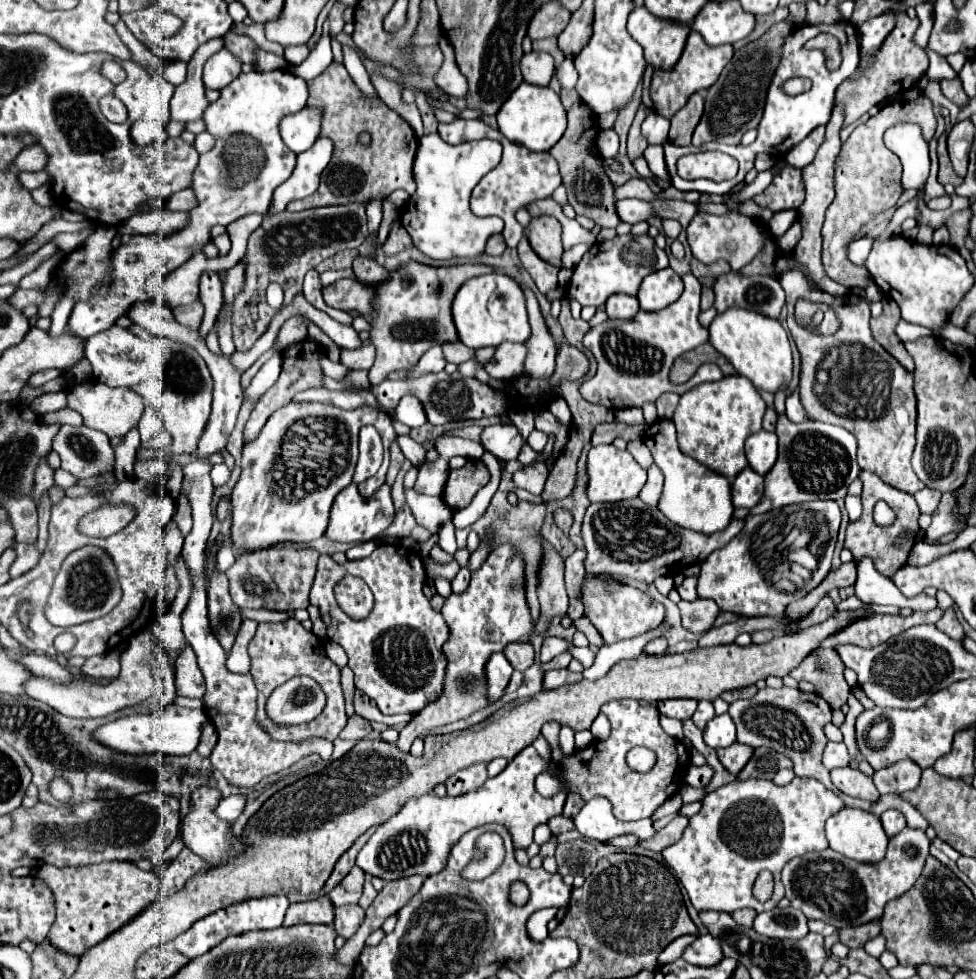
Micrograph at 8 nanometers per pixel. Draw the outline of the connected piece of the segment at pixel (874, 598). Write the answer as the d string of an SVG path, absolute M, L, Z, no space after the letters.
M865 556L859 564L857 564L857 582L855 582L855 596L863 602L875 602L875 604L891 604L897 608L911 608L913 612L921 610L933 610L937 608L937 600L927 596L925 592L921 592L915 598L905 598L899 588L893 584L891 578L885 578L883 574L879 574L873 566L873 560Z

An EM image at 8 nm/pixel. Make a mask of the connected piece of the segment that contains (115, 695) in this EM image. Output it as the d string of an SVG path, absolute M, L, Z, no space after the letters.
M143 630L139 634L135 634L129 640L127 650L123 652L123 670L121 676L117 680L113 680L107 686L97 686L97 684L89 684L89 682L81 682L75 680L69 686L59 686L53 684L51 680L33 676L29 682L25 682L25 692L35 698L41 700L43 704L49 704L53 710L71 716L71 718L103 718L109 716L117 710L129 708L129 706L137 706L143 700L151 698L153 694L153 676L151 676L151 652L155 648L155 644L159 642L159 638L151 632L151 630Z

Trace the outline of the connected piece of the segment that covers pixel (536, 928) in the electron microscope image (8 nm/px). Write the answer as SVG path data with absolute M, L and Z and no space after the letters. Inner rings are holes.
M550 907L543 908L541 910L537 910L531 918L529 918L529 922L527 922L527 930L529 930L529 934L531 934L531 938L533 940L543 940L545 936L541 936L541 934L545 934L547 932L547 922L549 920L556 917L558 908ZM537 934L537 936L535 936Z

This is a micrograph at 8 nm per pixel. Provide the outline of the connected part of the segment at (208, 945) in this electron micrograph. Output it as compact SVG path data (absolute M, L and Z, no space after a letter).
M273 896L273 898L265 898L265 900L247 900L247 902L241 902L235 906L227 906L223 910L217 910L217 912L213 912L201 920L197 920L187 932L179 934L173 940L173 946L177 952L181 952L183 956L193 960L201 954L209 952L211 948L215 948L227 936L239 936L239 934L245 934L251 930L273 930L273 928L281 926L283 916L287 912L287 906L289 906L287 896Z

